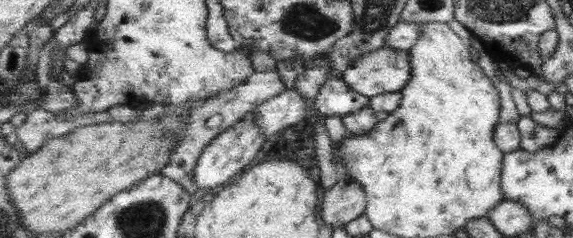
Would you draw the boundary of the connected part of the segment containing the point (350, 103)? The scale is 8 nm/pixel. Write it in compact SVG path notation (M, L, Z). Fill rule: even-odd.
M343 78L329 79L316 99L316 109L328 116L344 116L367 107L371 108L371 97L352 90Z

